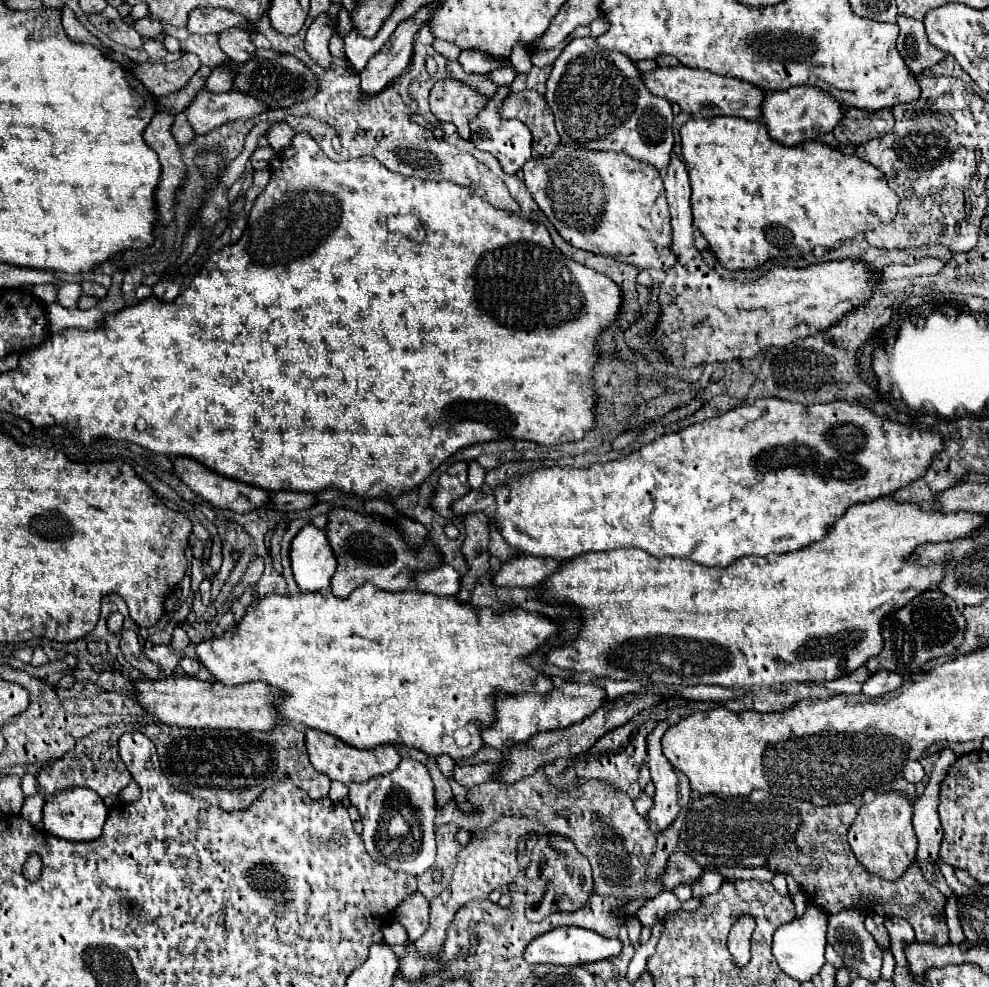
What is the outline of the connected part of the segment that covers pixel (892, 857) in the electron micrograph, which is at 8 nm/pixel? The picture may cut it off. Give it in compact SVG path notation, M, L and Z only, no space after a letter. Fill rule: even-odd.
M883 792L871 804L863 804L855 822L849 828L849 846L855 858L875 876L883 880L897 880L913 862L917 852L917 838L913 830L913 802L901 792Z

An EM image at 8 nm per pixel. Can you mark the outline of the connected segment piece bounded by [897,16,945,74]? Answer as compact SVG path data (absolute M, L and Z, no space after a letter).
M897 16L897 24L899 24L897 50L913 74L919 74L935 66L939 60L943 60L945 52L927 42L923 22L907 16Z

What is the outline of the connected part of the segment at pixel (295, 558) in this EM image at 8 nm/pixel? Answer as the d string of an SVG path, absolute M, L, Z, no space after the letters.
M311 524L303 526L291 542L289 558L293 578L301 592L321 592L329 588L335 572L335 558L323 530L317 530Z

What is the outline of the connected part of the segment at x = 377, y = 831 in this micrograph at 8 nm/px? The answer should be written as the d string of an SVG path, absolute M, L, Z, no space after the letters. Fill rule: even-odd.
M403 758L391 774L375 776L363 784L349 784L349 802L359 810L363 831L361 838L365 842L367 854L375 862L383 862L389 870L407 872L411 876L421 876L435 862L435 794L433 782L427 768L411 758ZM389 826L393 838L389 844L383 840L389 836L381 830Z

